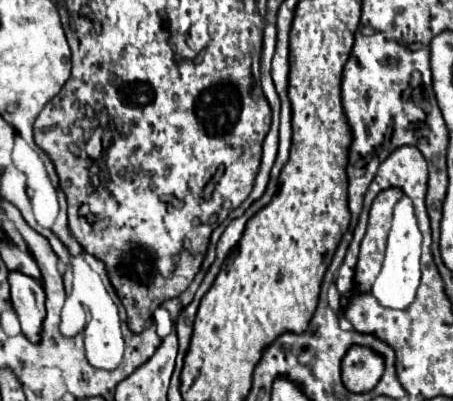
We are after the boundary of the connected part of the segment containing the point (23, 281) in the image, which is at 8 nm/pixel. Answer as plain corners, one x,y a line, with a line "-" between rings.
20,271
10,273
8,281
10,281
10,299
22,323
22,333
32,343
40,343
40,327
46,315
44,307
46,295
42,285

